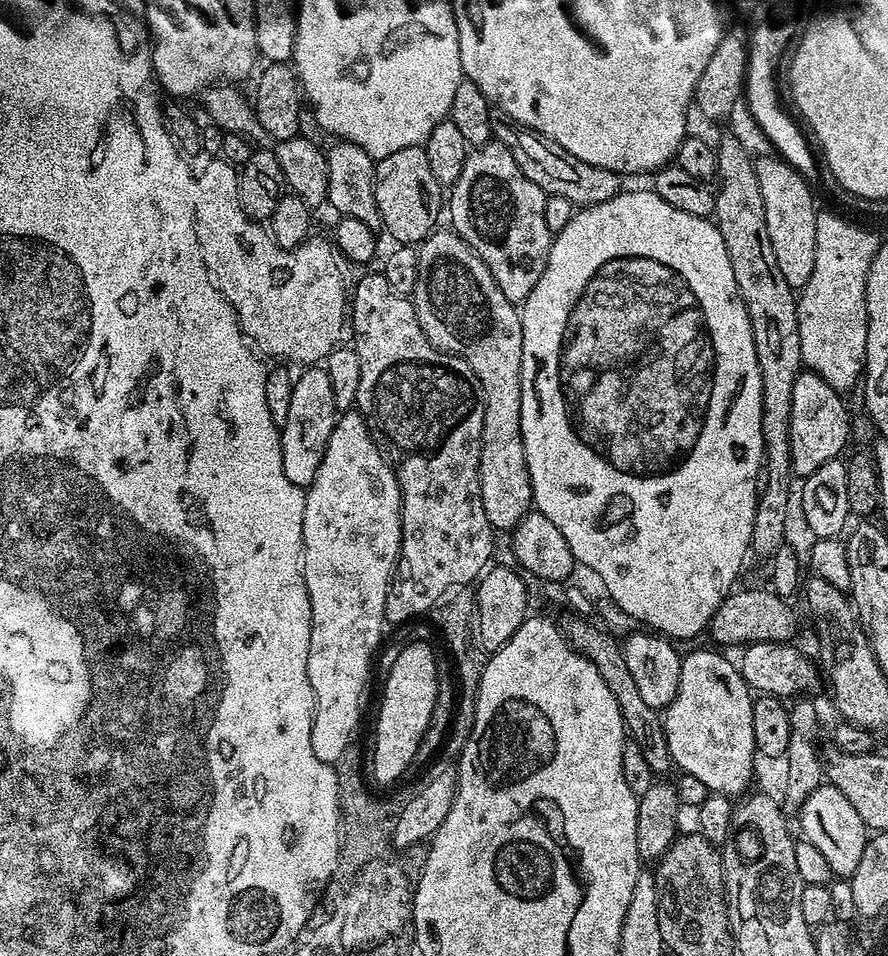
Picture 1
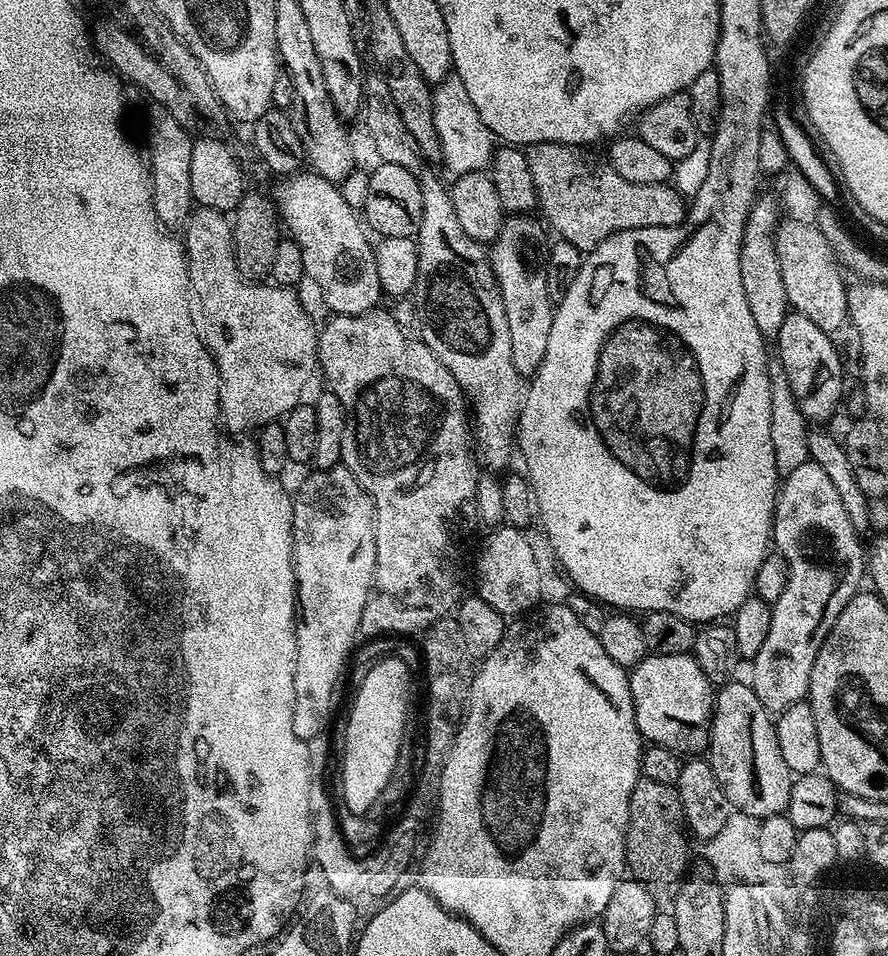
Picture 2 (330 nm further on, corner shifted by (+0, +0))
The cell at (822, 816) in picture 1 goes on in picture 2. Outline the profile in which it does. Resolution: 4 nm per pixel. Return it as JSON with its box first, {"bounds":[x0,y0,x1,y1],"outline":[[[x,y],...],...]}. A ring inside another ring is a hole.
{"bounds":[706,682,794,818],"outline":[[[728,682],[715,693],[712,705],[712,727],[710,743],[706,749],[710,763],[726,798],[737,813],[744,813],[755,818],[775,816],[783,813],[790,802],[790,790],[794,773],[782,759],[782,750],[778,750],[778,738],[773,717],[758,702],[755,690],[747,683],[732,684]]]}

